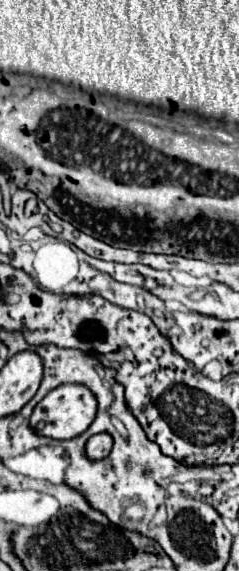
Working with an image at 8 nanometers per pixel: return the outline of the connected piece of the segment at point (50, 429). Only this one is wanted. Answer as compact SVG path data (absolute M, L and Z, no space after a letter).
M61 384L53 388L33 410L31 414L31 428L47 438L53 440L67 440L83 434L97 414L97 400L93 392L83 384Z

